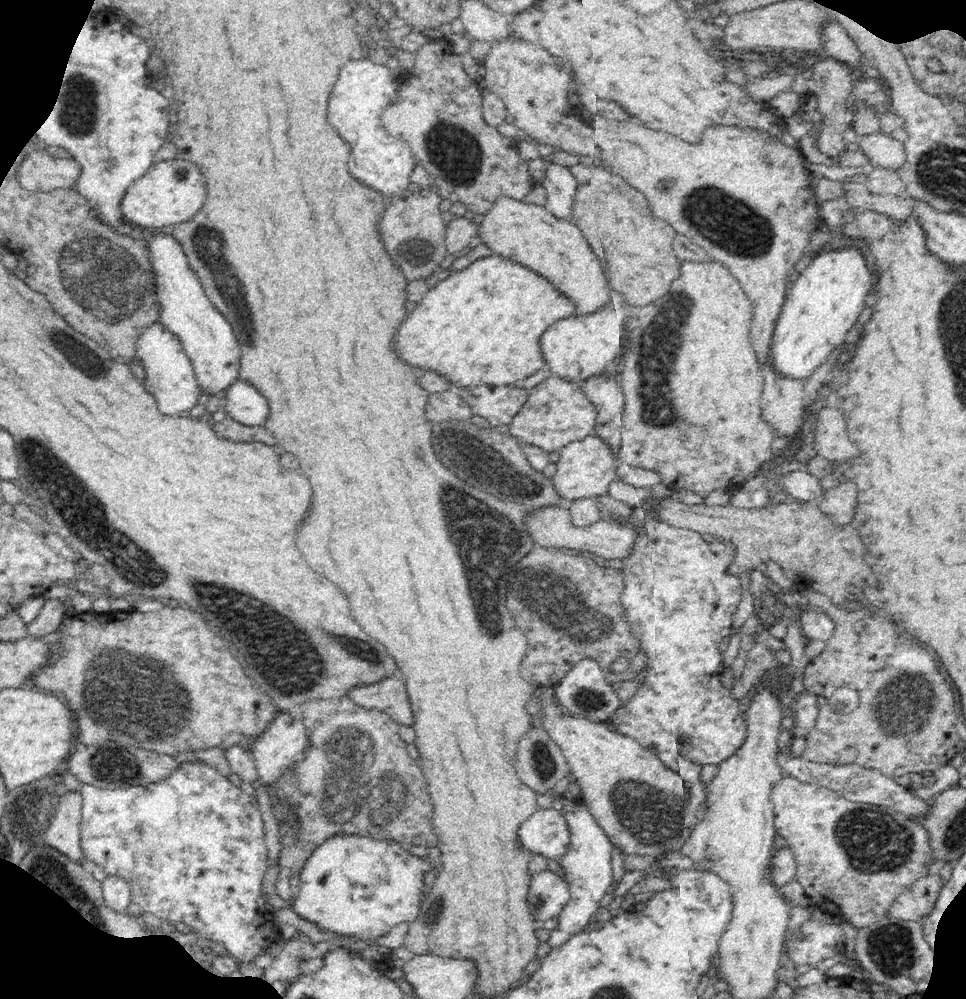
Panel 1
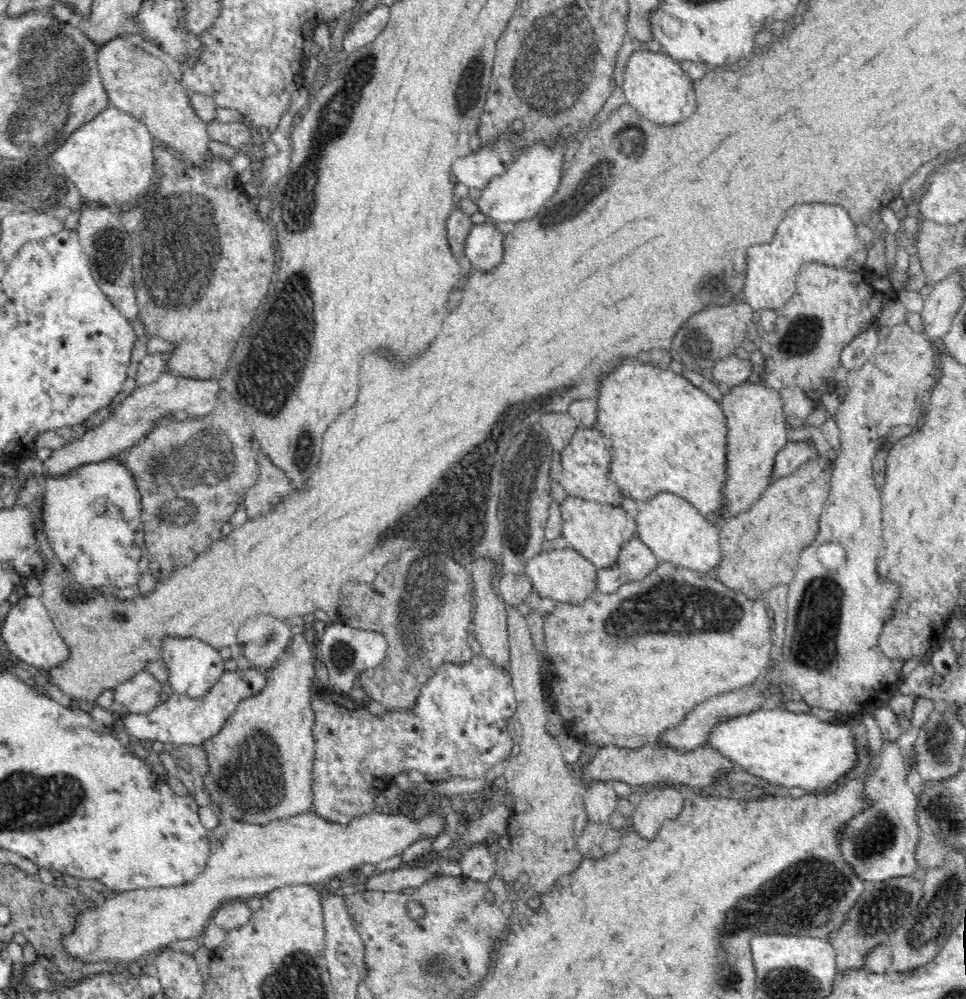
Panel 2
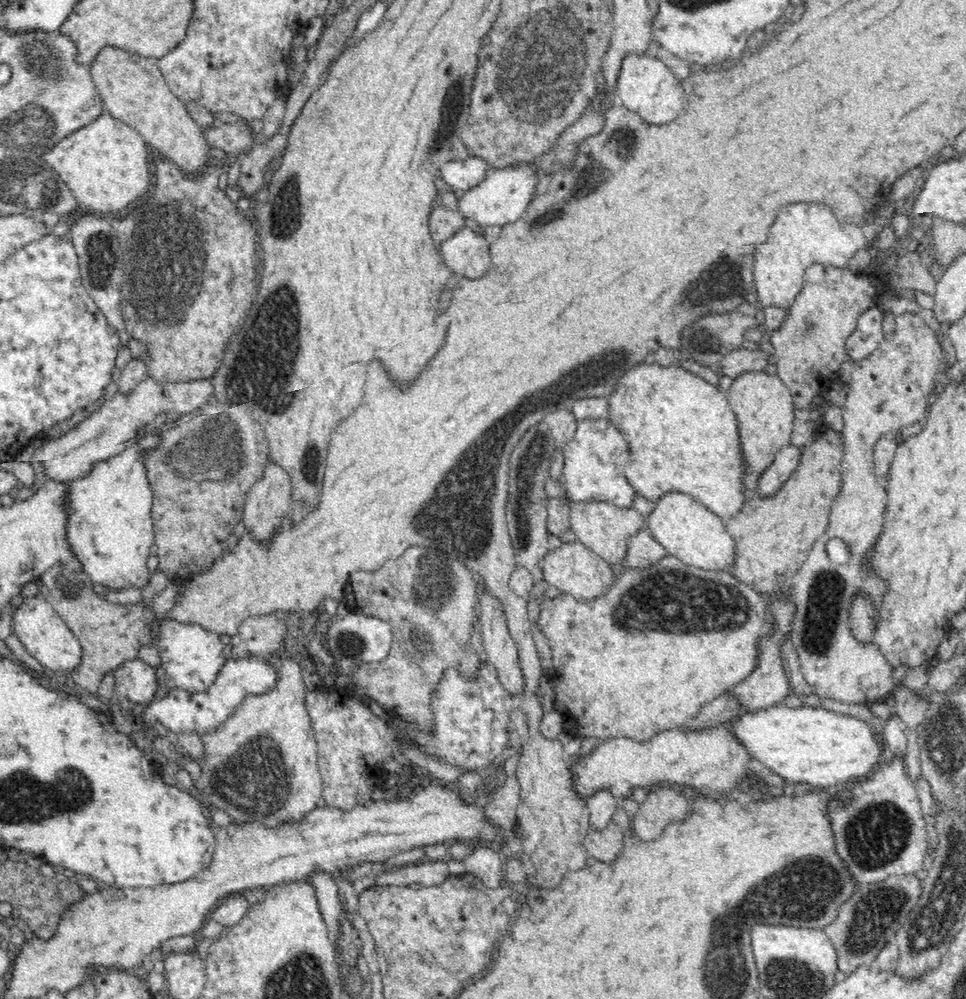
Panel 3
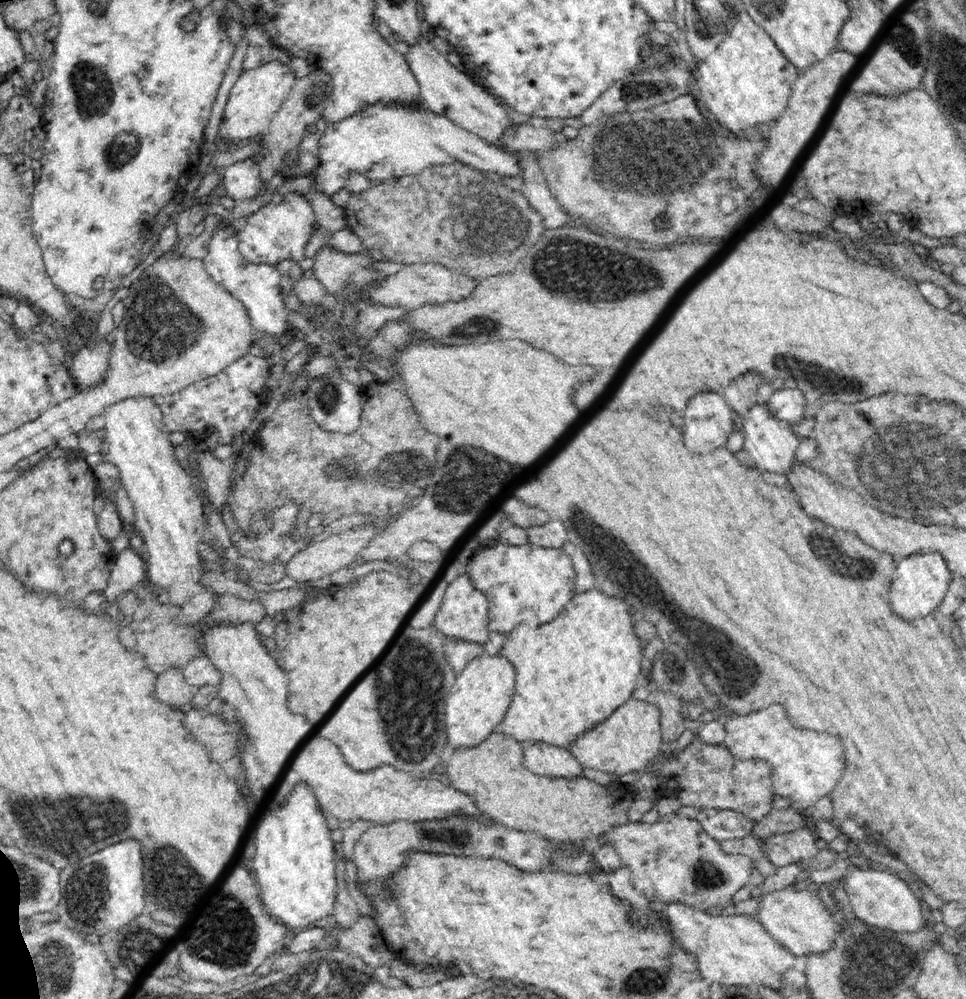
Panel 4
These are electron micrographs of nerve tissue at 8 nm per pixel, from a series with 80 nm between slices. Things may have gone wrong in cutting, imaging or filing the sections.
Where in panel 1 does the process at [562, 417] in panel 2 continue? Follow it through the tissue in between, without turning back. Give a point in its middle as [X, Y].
[441, 406]

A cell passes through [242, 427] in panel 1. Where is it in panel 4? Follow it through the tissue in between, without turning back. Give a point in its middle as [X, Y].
[741, 394]

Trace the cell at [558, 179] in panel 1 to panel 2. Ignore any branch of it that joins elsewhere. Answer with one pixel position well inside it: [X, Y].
[793, 454]

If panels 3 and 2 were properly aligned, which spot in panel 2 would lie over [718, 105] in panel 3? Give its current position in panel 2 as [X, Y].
[726, 103]

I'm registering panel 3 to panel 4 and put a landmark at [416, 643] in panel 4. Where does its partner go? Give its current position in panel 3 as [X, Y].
[629, 583]

